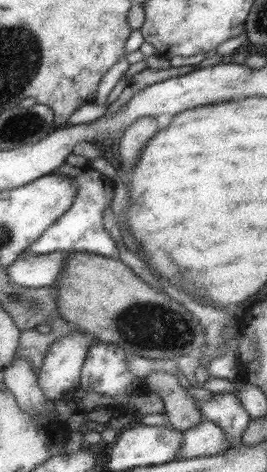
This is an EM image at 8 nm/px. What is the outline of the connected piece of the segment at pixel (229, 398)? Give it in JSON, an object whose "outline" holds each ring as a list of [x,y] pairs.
{"outline":[[[215,394],[211,400],[197,403],[202,420],[219,426],[230,448],[240,444],[241,433],[247,428],[251,417],[241,407],[235,394]]]}

